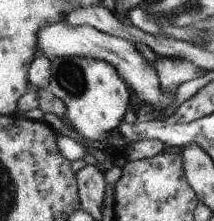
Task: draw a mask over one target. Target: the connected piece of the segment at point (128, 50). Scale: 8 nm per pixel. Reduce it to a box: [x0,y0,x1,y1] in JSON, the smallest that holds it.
[37,23,176,110]

